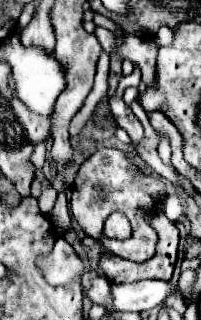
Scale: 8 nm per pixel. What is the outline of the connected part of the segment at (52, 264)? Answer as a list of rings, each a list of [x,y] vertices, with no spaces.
[[[59,236],[52,253],[38,259],[38,267],[42,269],[50,285],[64,285],[82,277],[84,263],[76,255],[76,251],[66,243],[64,237]]]

